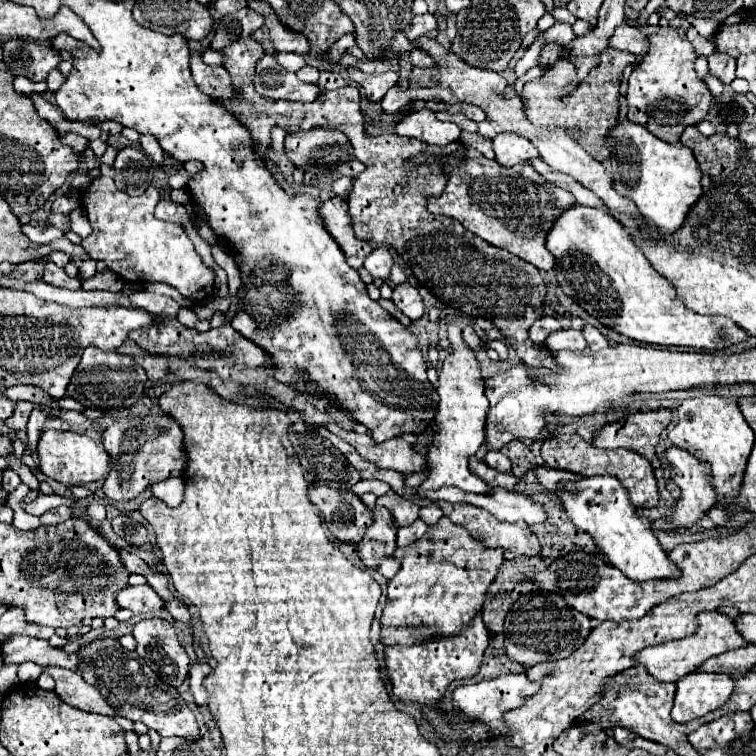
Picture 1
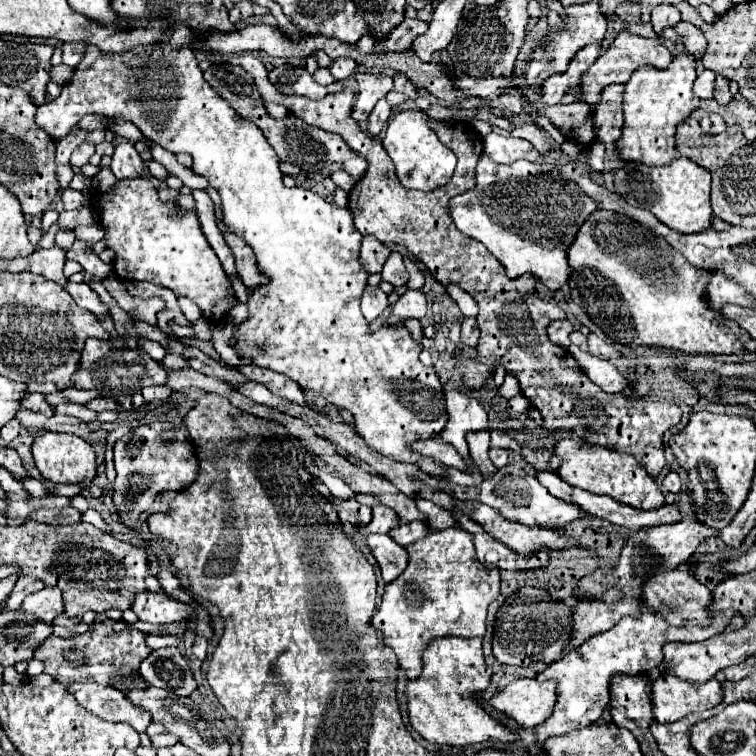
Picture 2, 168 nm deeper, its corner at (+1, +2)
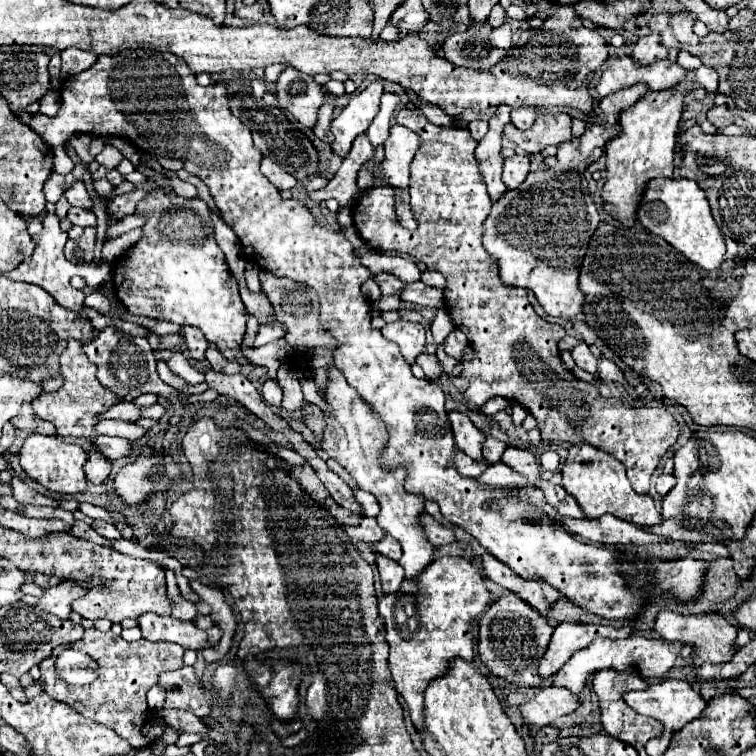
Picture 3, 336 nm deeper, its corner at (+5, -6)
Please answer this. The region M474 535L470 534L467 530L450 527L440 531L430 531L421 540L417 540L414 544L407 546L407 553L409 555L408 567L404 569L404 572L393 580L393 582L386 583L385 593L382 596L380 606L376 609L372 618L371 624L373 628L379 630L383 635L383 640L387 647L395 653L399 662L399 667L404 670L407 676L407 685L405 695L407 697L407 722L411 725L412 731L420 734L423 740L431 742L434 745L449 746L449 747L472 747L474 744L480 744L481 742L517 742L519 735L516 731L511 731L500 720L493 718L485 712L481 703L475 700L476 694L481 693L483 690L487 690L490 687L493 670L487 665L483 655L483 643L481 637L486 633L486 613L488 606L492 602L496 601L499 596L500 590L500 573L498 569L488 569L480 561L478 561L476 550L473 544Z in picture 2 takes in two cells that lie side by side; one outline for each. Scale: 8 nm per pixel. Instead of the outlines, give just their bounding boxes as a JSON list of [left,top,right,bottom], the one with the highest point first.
[[371,527,501,681],[405,636,519,747]]

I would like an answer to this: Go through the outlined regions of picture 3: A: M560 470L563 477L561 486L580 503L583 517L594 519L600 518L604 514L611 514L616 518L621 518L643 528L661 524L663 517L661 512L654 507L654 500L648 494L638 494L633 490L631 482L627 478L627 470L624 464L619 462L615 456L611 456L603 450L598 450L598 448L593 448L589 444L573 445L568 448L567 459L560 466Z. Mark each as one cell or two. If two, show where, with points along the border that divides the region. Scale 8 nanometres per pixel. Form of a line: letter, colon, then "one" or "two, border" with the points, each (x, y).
A: one

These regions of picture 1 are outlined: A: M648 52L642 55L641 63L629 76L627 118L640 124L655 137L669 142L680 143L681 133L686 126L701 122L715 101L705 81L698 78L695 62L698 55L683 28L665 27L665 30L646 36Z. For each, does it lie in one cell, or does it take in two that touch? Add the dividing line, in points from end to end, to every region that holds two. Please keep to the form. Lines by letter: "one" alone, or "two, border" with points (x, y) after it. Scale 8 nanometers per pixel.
A: one

